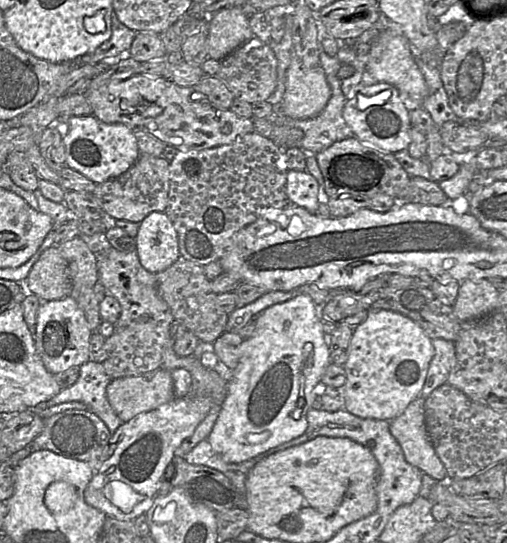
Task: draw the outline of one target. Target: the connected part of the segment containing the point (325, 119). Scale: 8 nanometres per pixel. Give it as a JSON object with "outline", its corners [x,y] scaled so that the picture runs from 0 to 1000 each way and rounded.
{"outline":[[[633,94],[631,118],[639,127],[643,147],[651,157],[653,179],[639,201],[627,212],[609,219],[578,219],[560,212],[552,204],[552,201],[544,197],[536,212],[519,219],[527,219],[529,223],[535,223],[538,228],[544,230],[566,230],[570,234],[590,236],[600,243],[600,252],[592,262],[590,273],[594,273],[606,285],[604,315],[623,328],[637,355],[637,326],[625,300],[623,284],[647,273],[665,260],[696,252],[698,247],[694,238],[684,230],[682,223],[677,217],[677,199],[682,179],[673,164],[675,147],[665,142],[665,131],[673,123],[675,116],[665,107],[665,103],[651,103],[639,94]]]}

